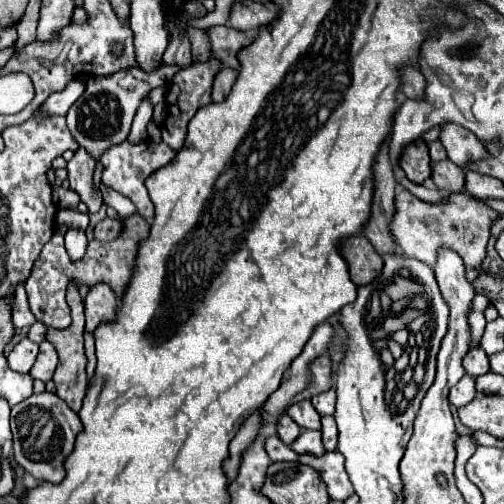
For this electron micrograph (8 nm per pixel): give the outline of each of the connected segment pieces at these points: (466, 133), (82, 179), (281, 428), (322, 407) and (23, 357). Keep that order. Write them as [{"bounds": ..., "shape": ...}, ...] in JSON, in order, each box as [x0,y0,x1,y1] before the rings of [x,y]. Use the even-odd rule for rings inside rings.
[{"bounds":[439,123,487,167],"shape":[[[443,123],[439,139],[447,151],[447,157],[459,167],[465,167],[469,161],[487,157],[483,143],[469,129],[465,129],[461,125]]]},{"bounds":[67,147,103,213],"shape":[[[79,147],[75,151],[75,157],[67,163],[67,173],[71,189],[81,195],[81,201],[87,203],[89,213],[97,213],[103,205],[101,193],[93,187],[93,171],[95,171],[95,159],[83,147]]]},{"bounds":[275,413,301,445],"shape":[[[283,413],[277,423],[275,423],[275,429],[277,429],[277,437],[285,443],[285,445],[291,445],[299,433],[301,433],[301,427],[297,427],[297,423],[293,419],[289,419],[287,413]]]},{"bounds":[311,389,335,415],"shape":[[[329,389],[329,391],[317,393],[317,395],[311,397],[311,403],[319,411],[319,415],[333,415],[333,411],[335,411],[335,391]]]},{"bounds":[7,339,39,373],"shape":[[[21,339],[15,349],[9,353],[7,361],[9,361],[9,367],[17,373],[29,373],[33,363],[35,363],[35,357],[39,353],[39,345],[29,341],[29,339]]]}]

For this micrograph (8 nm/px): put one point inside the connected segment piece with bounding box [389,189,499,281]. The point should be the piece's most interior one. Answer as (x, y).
(463, 224)

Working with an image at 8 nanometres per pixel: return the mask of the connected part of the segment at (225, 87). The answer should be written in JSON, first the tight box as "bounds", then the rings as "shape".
{"bounds":[213,67,237,103],"shape":[[[223,67],[223,69],[219,71],[219,75],[215,77],[215,83],[213,83],[213,101],[215,101],[215,103],[221,103],[221,101],[229,95],[235,79],[237,79],[237,71],[235,71],[235,69]]]}

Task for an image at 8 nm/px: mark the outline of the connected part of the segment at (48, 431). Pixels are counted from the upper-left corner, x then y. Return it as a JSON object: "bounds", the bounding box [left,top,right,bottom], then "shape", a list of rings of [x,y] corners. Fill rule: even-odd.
{"bounds":[11,393,83,483],"shape":[[[53,393],[31,395],[23,403],[11,409],[11,431],[13,431],[13,451],[15,461],[29,471],[37,481],[61,483],[65,477],[63,463],[73,451],[77,434],[83,430],[82,422],[75,411],[71,411],[63,399]]]}

